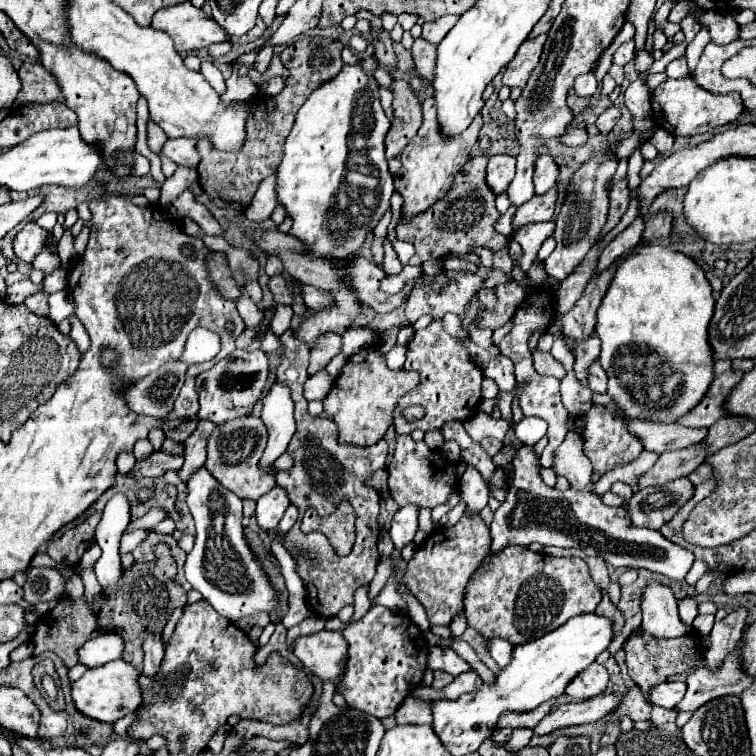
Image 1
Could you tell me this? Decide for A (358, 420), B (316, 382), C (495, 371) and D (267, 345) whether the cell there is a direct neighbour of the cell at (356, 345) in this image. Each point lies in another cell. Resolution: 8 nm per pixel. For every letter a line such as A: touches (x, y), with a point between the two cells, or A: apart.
A: touches (362, 349)
B: apart
C: apart
D: apart

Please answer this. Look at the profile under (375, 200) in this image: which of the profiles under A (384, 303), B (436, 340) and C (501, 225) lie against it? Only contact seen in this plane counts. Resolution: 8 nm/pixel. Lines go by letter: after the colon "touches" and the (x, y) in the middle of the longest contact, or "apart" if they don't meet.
A: touches (352, 261)
B: apart
C: apart

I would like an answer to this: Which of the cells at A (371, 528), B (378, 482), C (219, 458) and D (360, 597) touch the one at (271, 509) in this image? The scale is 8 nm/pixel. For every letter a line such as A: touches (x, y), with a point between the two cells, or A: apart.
A: touches (285, 493)
B: apart
C: touches (267, 492)
D: apart

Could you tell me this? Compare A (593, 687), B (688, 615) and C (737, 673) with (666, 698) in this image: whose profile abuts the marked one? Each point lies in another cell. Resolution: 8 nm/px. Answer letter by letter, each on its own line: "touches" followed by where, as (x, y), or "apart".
A: apart
B: apart
C: touches (682, 696)

